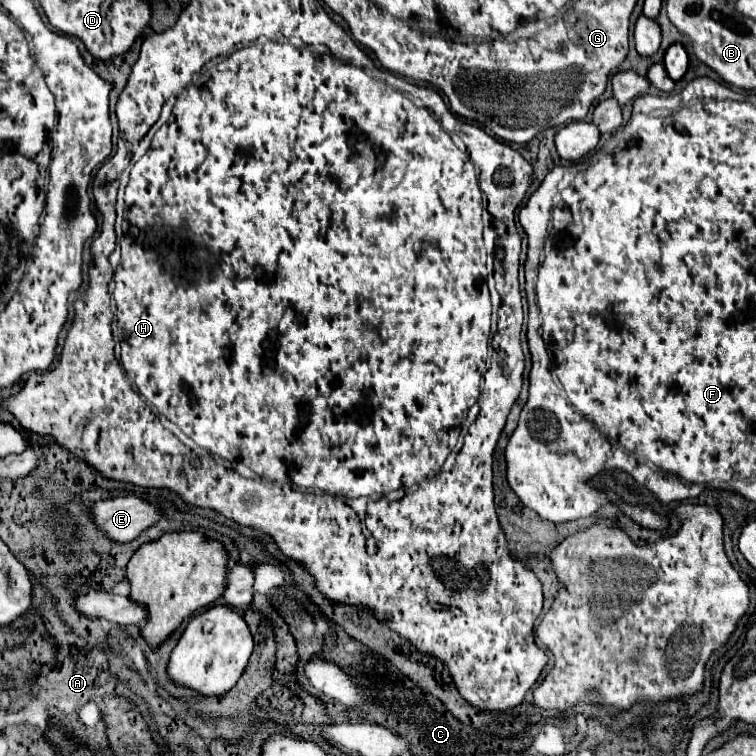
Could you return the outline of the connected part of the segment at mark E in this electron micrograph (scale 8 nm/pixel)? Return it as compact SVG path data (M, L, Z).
M117 497L89 505L95 525L115 543L137 539L145 529L161 519L155 505L139 497Z

